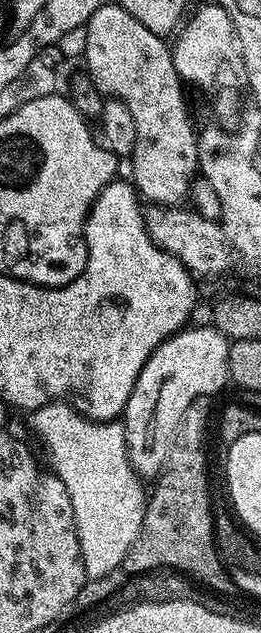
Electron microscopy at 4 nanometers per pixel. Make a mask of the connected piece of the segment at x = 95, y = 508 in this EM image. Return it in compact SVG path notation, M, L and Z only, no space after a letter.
M67 401L42 405L31 412L30 419L33 433L40 438L40 443L52 462L51 470L64 482L70 493L70 505L74 505L74 521L84 574L88 579L106 577L106 573L117 570L123 564L130 545L134 545L142 529L144 520L146 487L128 460L124 424L120 421L98 423L94 419L88 419L78 414Z

